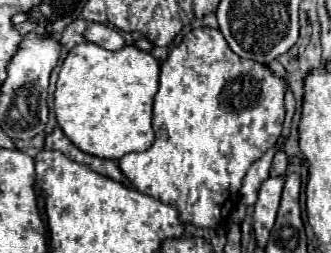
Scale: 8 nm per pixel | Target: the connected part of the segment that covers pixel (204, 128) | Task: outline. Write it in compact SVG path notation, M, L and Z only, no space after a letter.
M211 27L191 29L189 35L185 35L183 41L169 51L169 57L161 65L159 91L155 95L155 107L153 107L155 143L147 151L143 151L143 153L129 153L129 155L125 155L119 161L119 169L123 171L123 175L131 181L131 185L137 191L141 191L141 193L145 193L145 195L149 195L149 197L153 197L153 199L157 199L161 203L177 205L179 217L183 219L183 223L191 223L191 225L197 225L197 227L215 227L215 225L223 223L229 217L229 213L237 207L237 203L239 203L239 189L241 189L243 177L247 175L249 167L257 159L261 159L263 153L267 149L271 149L275 145L275 141L279 139L281 125L283 125L283 119L285 119L285 93L287 93L287 81L283 77L275 75L269 65L261 65L261 63L255 63L255 61L249 61L249 59L241 59L239 55L235 55L227 47L227 41L223 39L219 29L211 29Z

